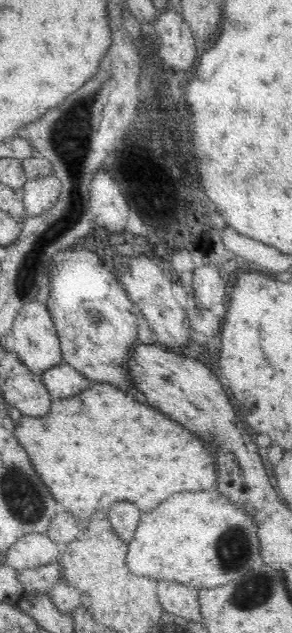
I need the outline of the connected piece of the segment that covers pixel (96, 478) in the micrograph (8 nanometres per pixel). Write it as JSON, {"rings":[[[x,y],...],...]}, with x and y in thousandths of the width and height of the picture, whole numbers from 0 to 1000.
{"rings":[[[370,605],[315,608],[260,627],[178,629],[171,640],[178,652],[164,652],[158,662],[62,654],[55,659],[82,662],[55,675],[55,690],[96,712],[116,741],[151,766],[178,776],[185,788],[219,804],[240,804],[260,817],[308,817],[322,807],[363,804],[390,791],[452,791],[486,807],[507,807],[548,798],[548,791],[575,788],[589,779],[705,776],[740,769],[747,757],[726,757],[740,747],[740,728],[705,700],[637,675],[562,659],[548,649],[466,633],[452,624],[432,624],[425,616]]]}

